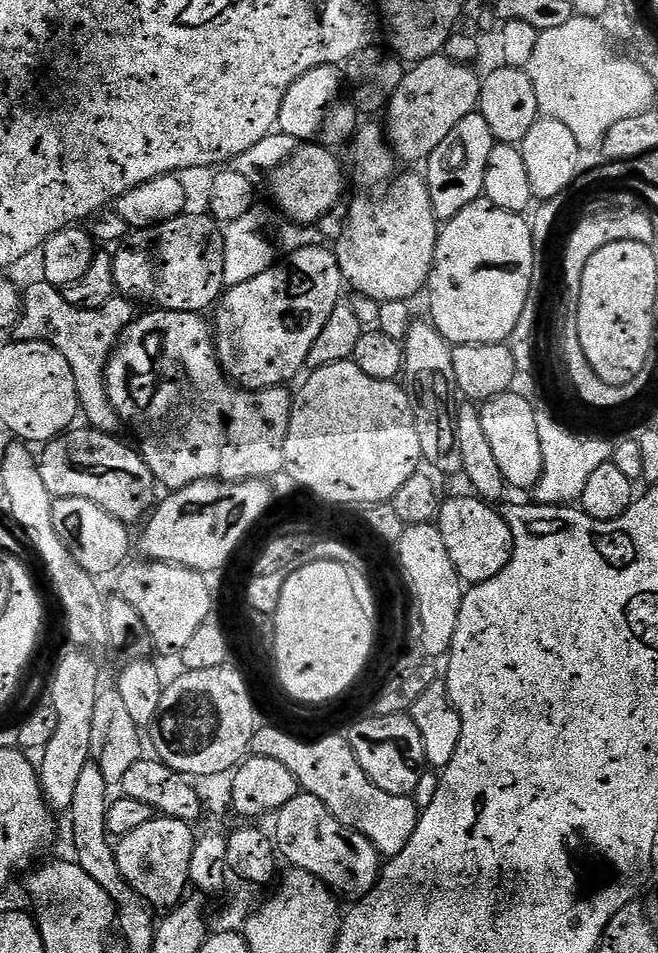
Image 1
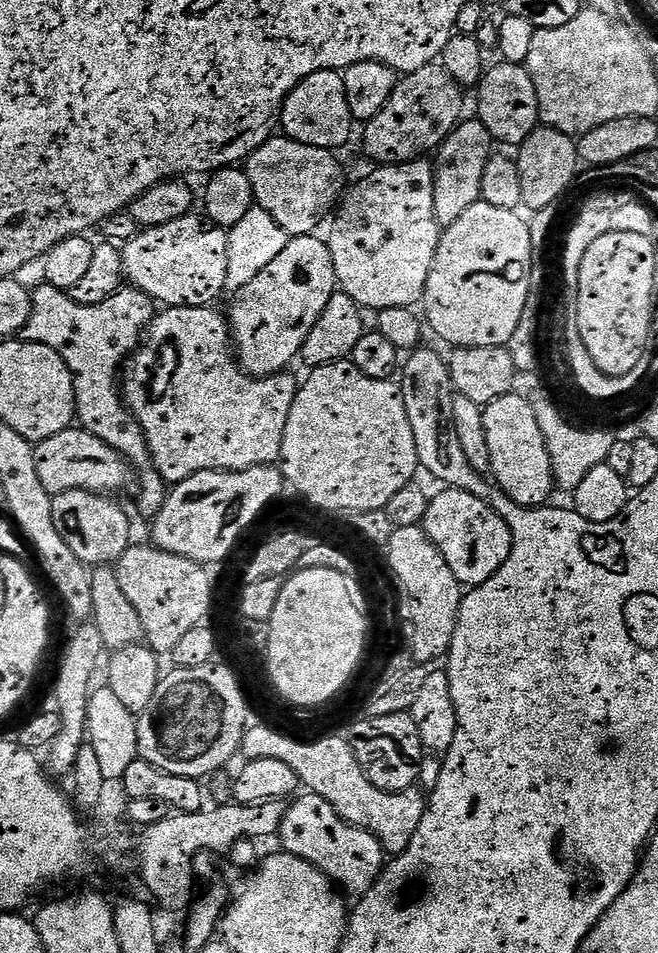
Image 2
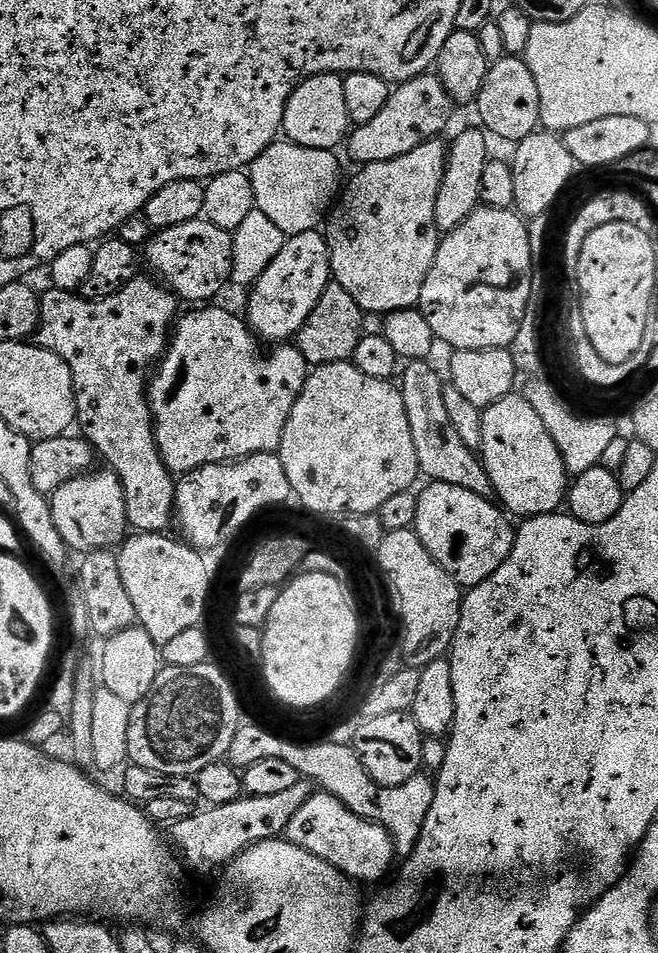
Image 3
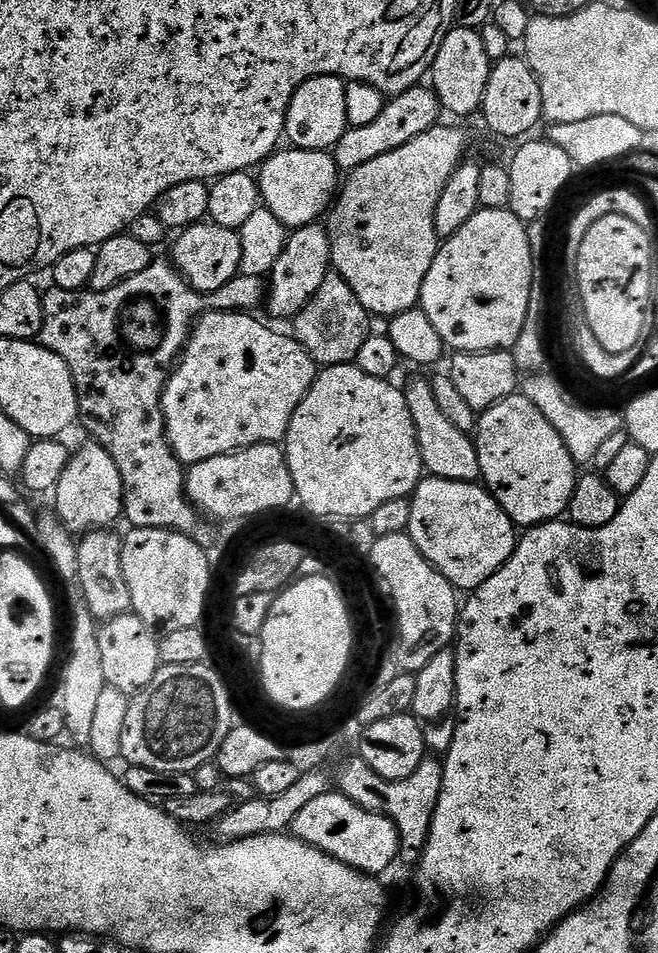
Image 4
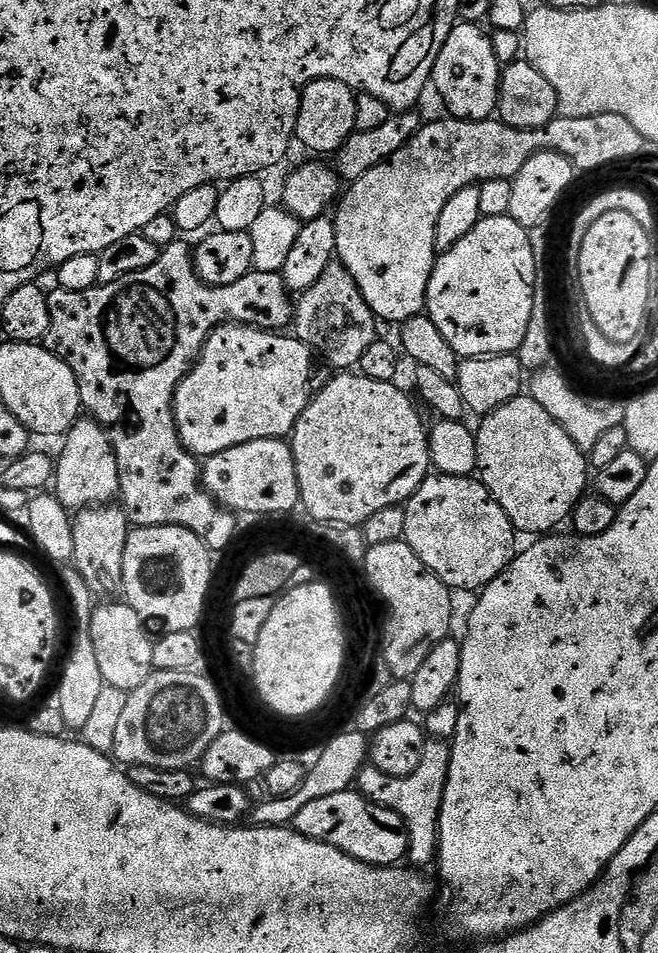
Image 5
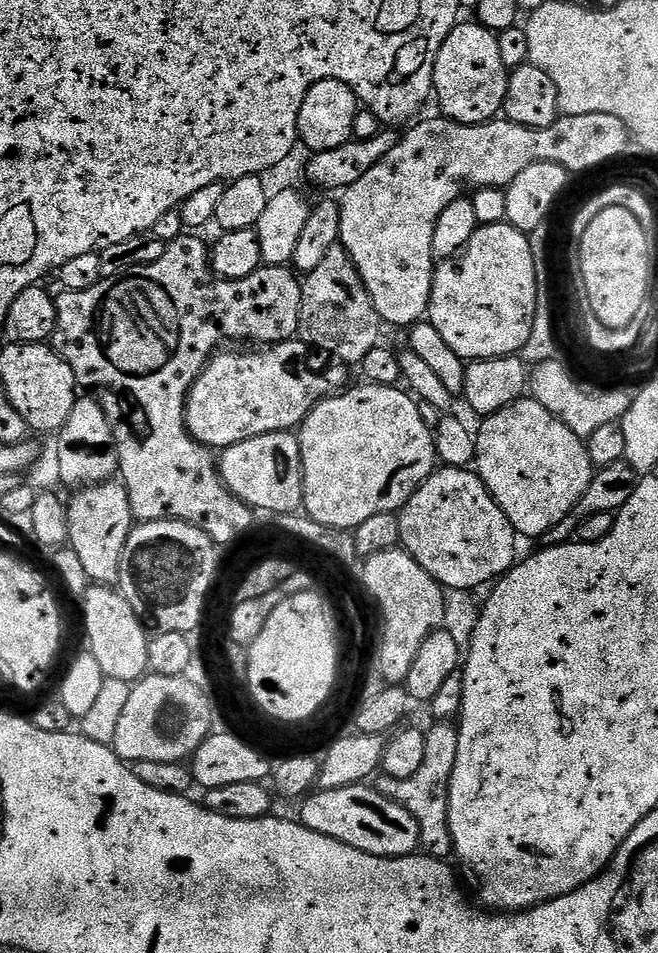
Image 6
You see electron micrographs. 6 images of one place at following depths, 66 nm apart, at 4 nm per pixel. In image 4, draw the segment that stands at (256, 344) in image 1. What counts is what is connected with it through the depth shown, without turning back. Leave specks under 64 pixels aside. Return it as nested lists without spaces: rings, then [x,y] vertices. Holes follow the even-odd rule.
[[[317,222],[295,229],[289,235],[284,252],[278,258],[270,273],[270,303],[268,312],[276,320],[291,321],[306,306],[306,302],[322,286],[327,278],[332,262],[332,237],[327,227]],[[272,280],[272,284],[271,284]],[[272,300],[272,305],[271,304]]]

